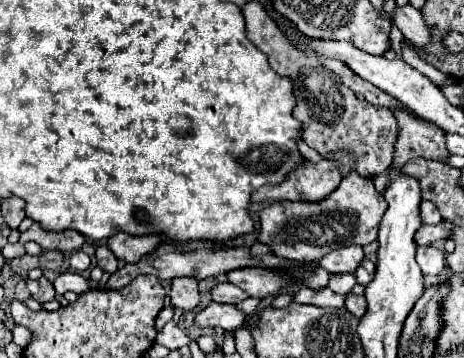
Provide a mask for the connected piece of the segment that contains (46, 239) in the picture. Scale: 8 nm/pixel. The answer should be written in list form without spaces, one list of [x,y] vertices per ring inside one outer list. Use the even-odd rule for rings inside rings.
[[[33,222],[33,226],[21,234],[21,244],[35,240],[41,248],[45,250],[61,250],[61,252],[75,252],[81,248],[81,244],[85,242],[85,236],[81,232],[75,230],[63,230],[63,232],[47,232],[43,230],[37,222]]]

